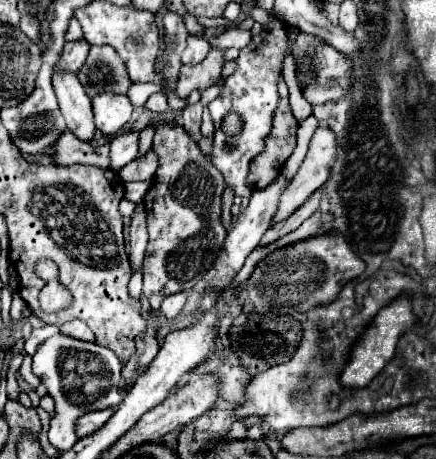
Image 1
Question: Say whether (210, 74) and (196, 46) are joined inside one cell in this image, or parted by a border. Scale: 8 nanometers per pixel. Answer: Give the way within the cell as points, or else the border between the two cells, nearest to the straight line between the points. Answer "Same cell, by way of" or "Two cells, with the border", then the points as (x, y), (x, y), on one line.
Two cells, with the border (183, 65), (198, 65), (199, 63), (201, 63), (201, 61), (203, 61), (203, 59), (205, 59), (205, 57), (207, 57), (209, 51), (212, 48)

